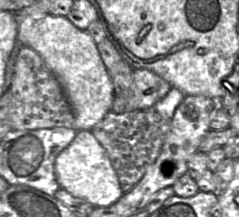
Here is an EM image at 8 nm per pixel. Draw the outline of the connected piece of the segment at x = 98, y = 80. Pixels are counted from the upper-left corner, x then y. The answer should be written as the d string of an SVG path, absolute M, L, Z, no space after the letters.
M24 16L19 18L17 39L35 50L58 80L75 117L75 130L92 130L111 111L114 88L97 44L87 31L74 26L66 16Z

